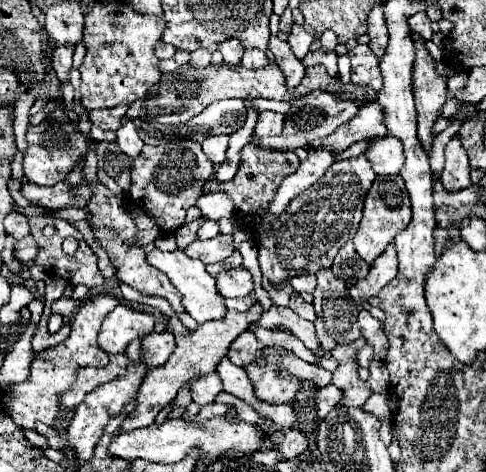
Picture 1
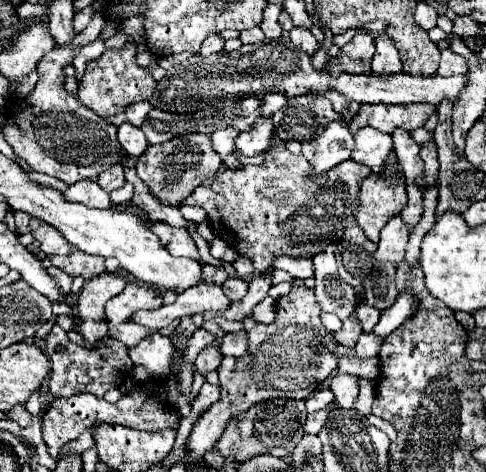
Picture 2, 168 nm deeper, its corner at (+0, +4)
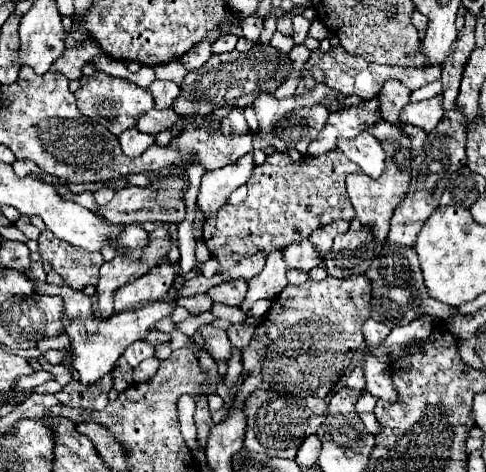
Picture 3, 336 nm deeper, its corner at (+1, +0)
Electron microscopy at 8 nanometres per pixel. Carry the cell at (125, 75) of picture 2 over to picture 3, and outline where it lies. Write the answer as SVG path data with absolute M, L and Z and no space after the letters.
M95 72L93 76L83 76L79 82L81 82L81 88L75 92L79 112L83 116L103 124L115 136L121 136L127 128L135 126L137 118L153 108L153 96L151 96L149 88L139 88L139 86L131 84L129 80L121 80L121 78L103 74L103 72Z

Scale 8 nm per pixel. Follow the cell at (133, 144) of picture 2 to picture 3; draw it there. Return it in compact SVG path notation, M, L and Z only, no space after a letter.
M129 128L119 136L119 142L121 142L123 154L129 158L135 158L135 156L141 156L155 142L155 138L139 132L137 128Z

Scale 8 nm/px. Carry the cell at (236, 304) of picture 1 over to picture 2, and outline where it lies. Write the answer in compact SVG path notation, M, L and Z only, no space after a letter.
M228 278L226 282L224 282L224 292L226 292L226 296L234 302L234 300L242 300L244 296L246 296L246 288L248 288L248 284L246 284L246 280L242 280L242 278Z

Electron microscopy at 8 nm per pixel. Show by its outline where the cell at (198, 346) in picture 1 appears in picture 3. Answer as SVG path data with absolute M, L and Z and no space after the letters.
M283 250L271 252L271 256L267 256L267 264L265 264L263 272L249 280L249 292L241 304L241 310L249 312L253 302L257 302L261 298L273 300L275 296L279 296L279 292L287 286L285 270L287 270L287 264L283 260Z

